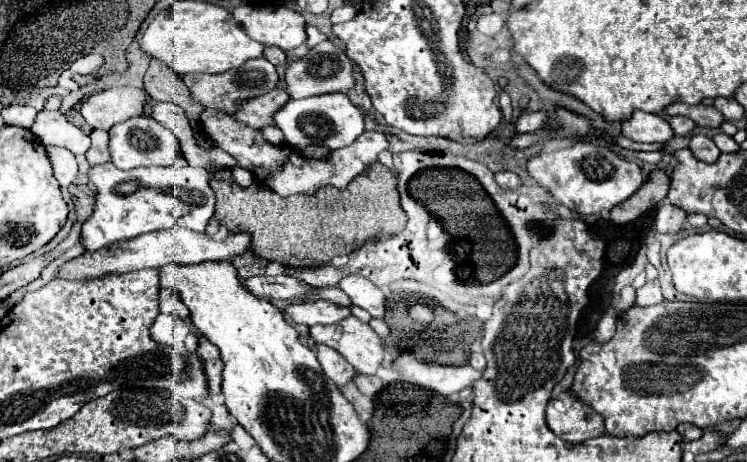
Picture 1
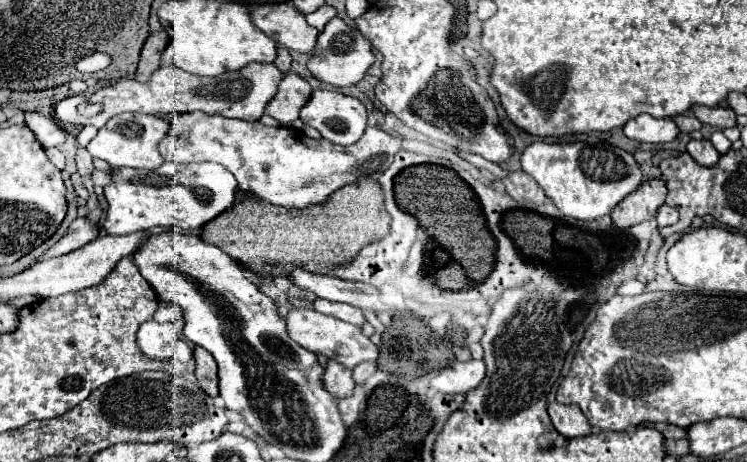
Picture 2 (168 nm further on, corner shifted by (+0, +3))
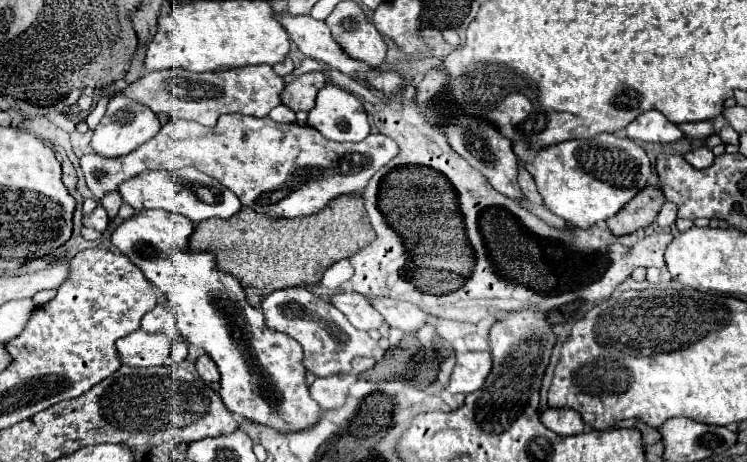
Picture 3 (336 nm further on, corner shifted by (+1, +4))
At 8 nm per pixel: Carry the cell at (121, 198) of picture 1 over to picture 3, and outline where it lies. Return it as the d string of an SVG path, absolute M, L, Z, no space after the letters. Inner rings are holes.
M192 166L188 168L180 168L174 172L168 170L146 170L126 182L122 182L118 186L118 194L122 196L124 204L132 206L136 212L144 212L144 210L168 210L174 214L182 214L188 220L202 222L208 218L230 218L232 214L236 214L242 204L236 198L236 194L232 194L232 190L228 190L226 186L222 186L220 182L216 182L216 178L194 170Z

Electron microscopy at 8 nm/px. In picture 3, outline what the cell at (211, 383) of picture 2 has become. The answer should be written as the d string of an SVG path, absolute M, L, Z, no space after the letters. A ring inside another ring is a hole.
M204 354L196 360L196 370L198 370L198 374L206 386L210 386L214 392L220 390L220 374L218 374L212 358L208 358L208 354Z

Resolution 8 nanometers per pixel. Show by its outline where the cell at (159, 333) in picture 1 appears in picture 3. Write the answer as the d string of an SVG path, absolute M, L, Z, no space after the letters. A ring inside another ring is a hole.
M136 330L120 342L116 342L120 350L120 358L126 366L166 366L170 360L170 344L172 336L164 330L150 334L144 330Z

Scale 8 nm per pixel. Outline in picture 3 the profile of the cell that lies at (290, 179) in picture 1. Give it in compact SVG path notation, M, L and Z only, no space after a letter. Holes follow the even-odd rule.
M222 114L216 122L216 126L208 128L192 120L168 120L160 132L144 142L140 148L136 148L132 154L126 154L124 158L100 158L96 154L88 154L80 158L80 166L86 176L86 184L92 190L92 194L100 200L106 192L112 192L118 188L120 182L144 172L144 170L178 170L180 166L194 166L202 170L204 174L216 178L224 186L228 186L242 202L242 206L248 206L260 214L268 216L280 216L280 218L296 218L296 216L310 216L320 212L332 198L340 194L350 192L362 192L368 184L368 180L386 166L394 156L398 154L398 144L384 136L384 134L370 134L358 144L342 144L332 142L324 138L318 130L312 130L310 126L298 126L298 124L278 124L270 118L252 118L244 114ZM348 160L348 174L340 172L340 162Z

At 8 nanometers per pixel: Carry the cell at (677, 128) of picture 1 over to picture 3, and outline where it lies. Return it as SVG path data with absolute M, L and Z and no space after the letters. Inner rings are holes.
M704 120L704 122L688 122L688 124L680 124L678 126L686 136L692 136L692 138L706 138L710 134L714 134L714 128L712 128L712 122Z

